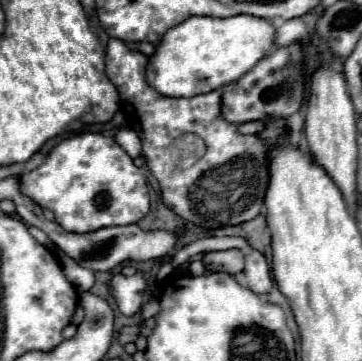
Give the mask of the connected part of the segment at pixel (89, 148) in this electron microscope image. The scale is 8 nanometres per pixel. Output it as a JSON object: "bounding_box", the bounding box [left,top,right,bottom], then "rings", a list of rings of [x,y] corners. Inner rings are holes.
{"bounding_box":[19,133,149,233],"rings":[[[83,133],[59,143],[47,161],[35,171],[23,175],[19,179],[23,195],[31,197],[39,207],[51,209],[55,213],[55,221],[73,233],[89,233],[111,225],[131,225],[143,219],[149,211],[149,189],[143,169],[135,167],[133,159],[121,149],[121,145],[113,137],[105,137],[99,133]]]}

